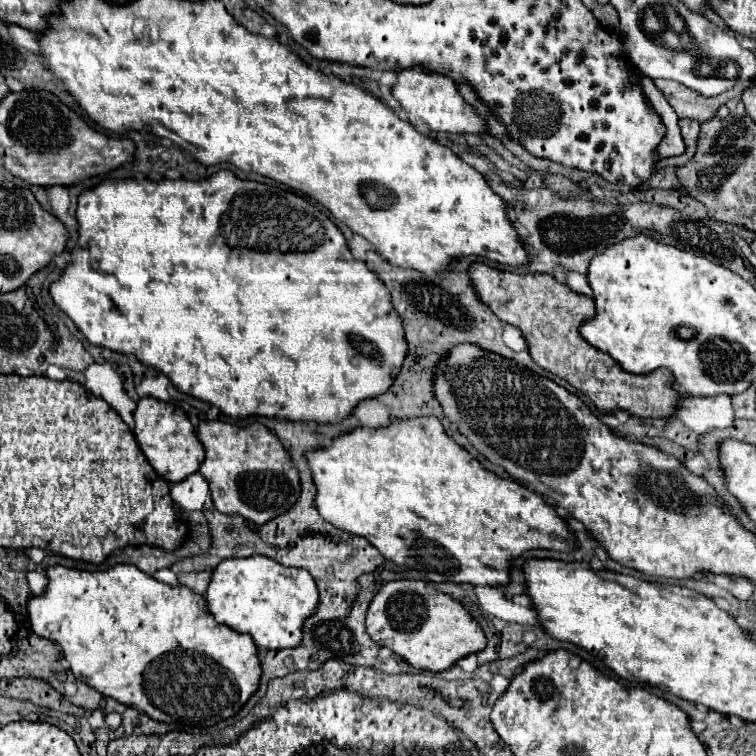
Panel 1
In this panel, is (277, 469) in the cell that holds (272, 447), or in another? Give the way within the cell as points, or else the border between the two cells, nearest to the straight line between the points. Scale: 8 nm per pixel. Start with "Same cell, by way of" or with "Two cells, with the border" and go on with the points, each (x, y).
Same cell, by way of (275, 466)

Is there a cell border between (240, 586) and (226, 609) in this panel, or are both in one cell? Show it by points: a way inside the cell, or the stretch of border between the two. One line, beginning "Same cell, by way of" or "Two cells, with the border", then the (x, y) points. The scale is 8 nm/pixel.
Same cell, by way of (236, 612)

